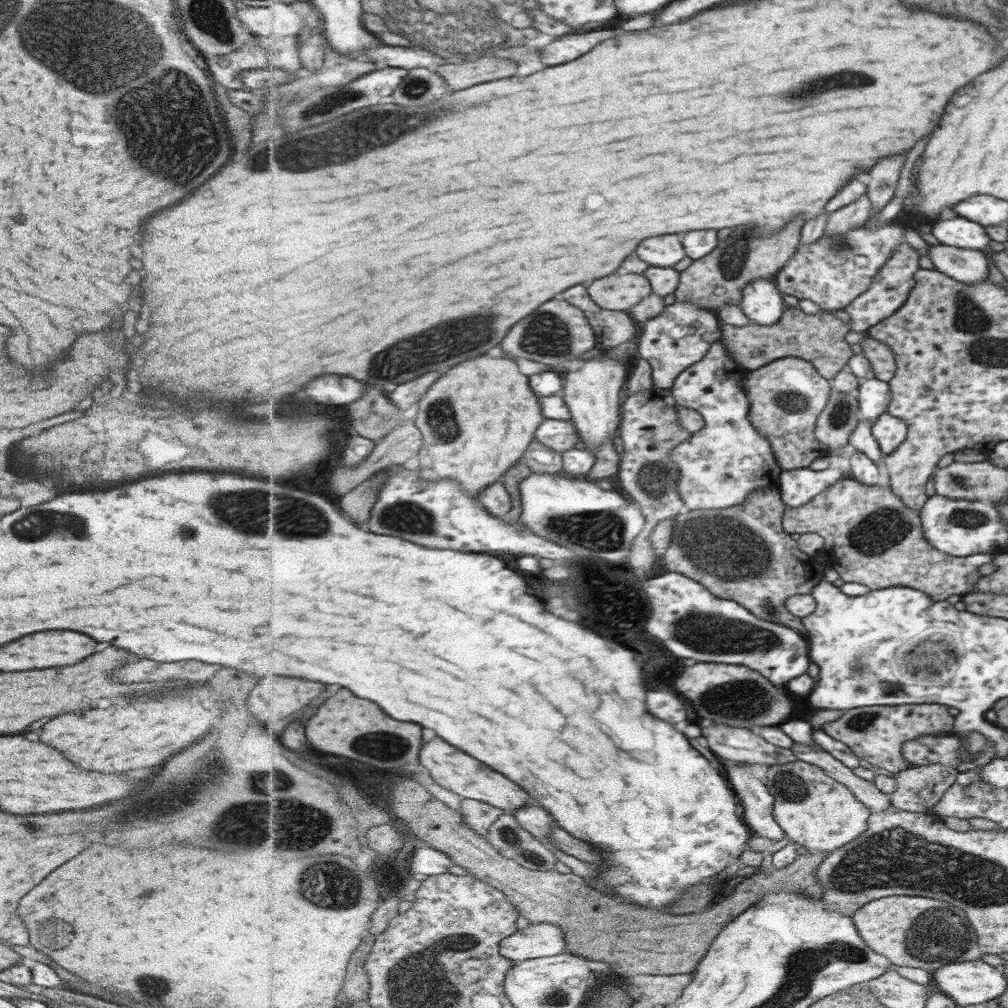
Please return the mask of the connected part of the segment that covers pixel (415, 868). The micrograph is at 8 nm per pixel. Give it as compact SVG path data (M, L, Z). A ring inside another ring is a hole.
M428 843L412 854L410 868L412 872L430 877L449 873L449 868L454 864L454 860L448 854L436 850L432 843Z

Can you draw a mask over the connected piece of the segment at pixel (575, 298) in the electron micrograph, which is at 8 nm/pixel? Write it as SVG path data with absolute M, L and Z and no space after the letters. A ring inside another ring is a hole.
M583 284L575 286L571 290L565 290L561 294L561 298L579 306L587 314L587 318L591 318L590 323L595 326L595 334L598 335L598 348L602 351L609 351L625 342L629 343L629 340L634 340L642 331L642 328L627 312L599 308L591 300L591 296Z

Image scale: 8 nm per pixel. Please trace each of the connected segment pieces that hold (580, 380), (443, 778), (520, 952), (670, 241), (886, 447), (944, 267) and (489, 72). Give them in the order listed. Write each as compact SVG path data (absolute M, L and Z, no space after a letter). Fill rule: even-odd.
M601 354L587 362L582 362L577 371L563 374L564 390L561 393L569 405L573 422L586 444L586 448L594 454L599 454L599 448L605 442L611 442L617 436L617 430L621 426L621 390L625 388L627 378L627 366L610 360Z
M433 738L431 742L422 746L419 764L428 770L429 775L437 784L465 799L480 800L502 808L505 812L514 812L525 805L536 803L532 794L529 794L522 786L480 762L474 756L457 750L443 738Z
M545 922L530 923L510 937L504 938L500 950L505 958L520 962L565 952L565 928Z
M665 234L643 240L643 246L639 246L639 258L649 262L651 266L671 268L677 262L687 257L683 250L683 236L681 234Z
M883 413L873 425L873 434L883 454L895 452L908 437L908 424L899 417Z
M937 244L937 246L930 246L929 256L935 269L967 286L985 282L989 278L988 252Z
M509 57L503 58L479 58L477 62L469 59L462 61L450 61L445 65L434 67L453 90L465 90L475 84L483 84L494 80L511 78L517 74L519 66L517 61Z

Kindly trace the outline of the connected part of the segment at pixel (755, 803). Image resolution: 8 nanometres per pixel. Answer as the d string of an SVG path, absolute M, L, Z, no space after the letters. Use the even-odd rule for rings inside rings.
M746 764L731 766L729 778L743 799L743 820L748 824L749 830L754 835L769 840L786 838L785 830L773 814L776 798L766 783L763 784L759 778L755 778Z

